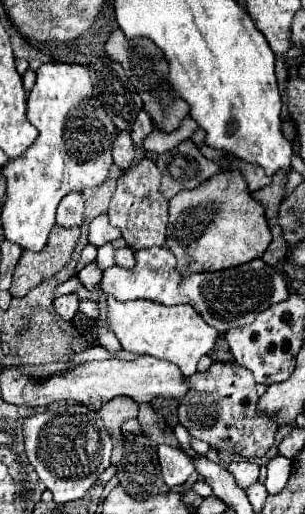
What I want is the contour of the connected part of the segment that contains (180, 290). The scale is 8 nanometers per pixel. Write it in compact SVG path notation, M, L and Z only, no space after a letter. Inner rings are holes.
M149 247L135 253L135 267L109 267L103 271L99 289L105 295L111 295L119 301L133 301L133 299L149 299L159 301L165 305L191 305L207 325L215 327L219 333L225 333L235 327L243 327L253 323L257 313L267 307L269 301L285 301L289 297L289 287L285 277L275 271L275 267L263 263L261 259L249 261L245 265L225 269L219 273L193 273L189 277L181 277L175 269L177 259L165 247Z

